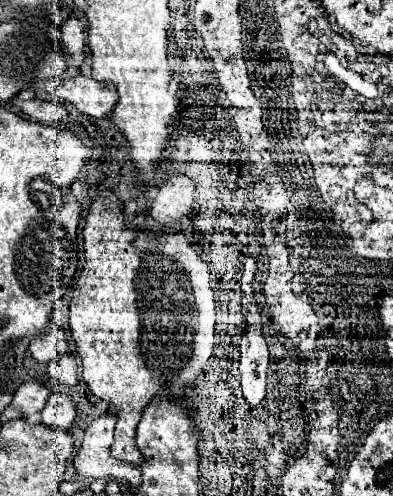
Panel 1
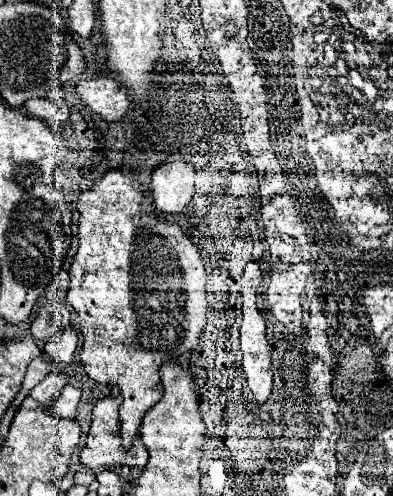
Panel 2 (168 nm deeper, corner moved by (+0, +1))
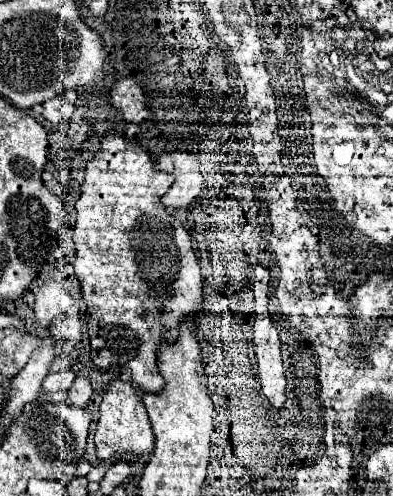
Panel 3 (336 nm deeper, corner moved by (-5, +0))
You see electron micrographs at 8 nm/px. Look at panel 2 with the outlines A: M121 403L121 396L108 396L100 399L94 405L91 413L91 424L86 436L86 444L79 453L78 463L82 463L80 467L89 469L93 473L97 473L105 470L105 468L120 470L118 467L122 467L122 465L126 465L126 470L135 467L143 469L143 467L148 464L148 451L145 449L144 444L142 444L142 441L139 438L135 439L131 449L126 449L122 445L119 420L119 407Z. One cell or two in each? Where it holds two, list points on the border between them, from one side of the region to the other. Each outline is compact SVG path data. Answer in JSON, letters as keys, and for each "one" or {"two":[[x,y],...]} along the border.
{"A":"one"}

